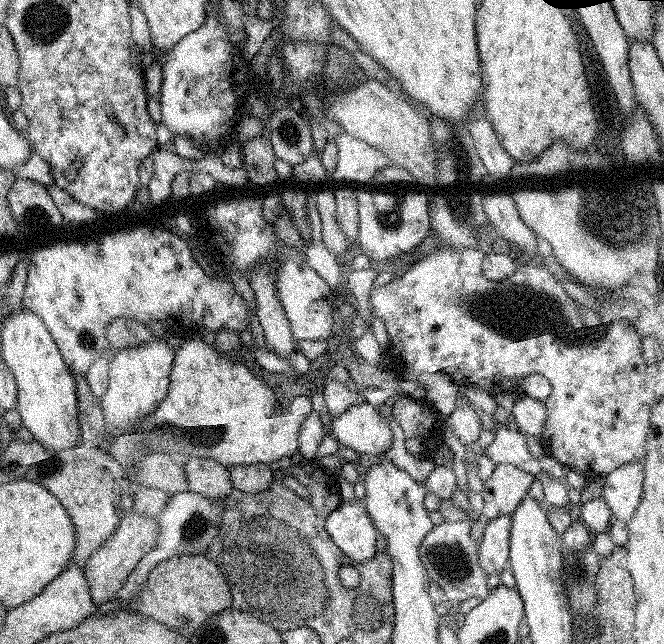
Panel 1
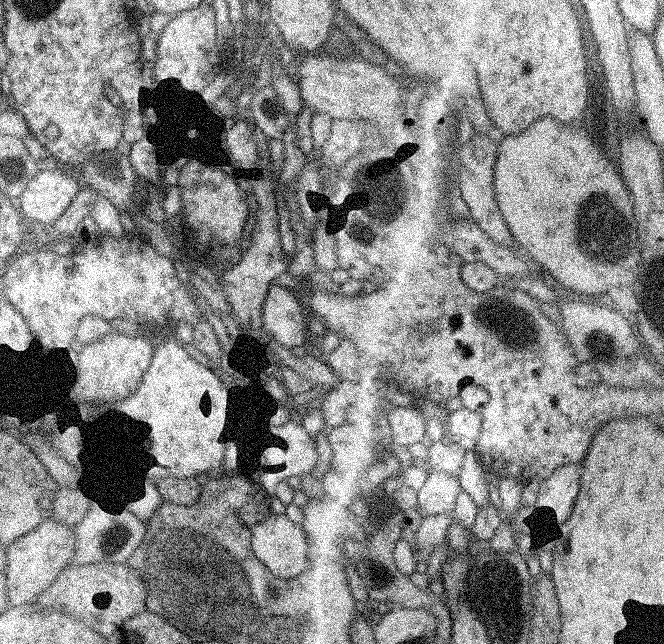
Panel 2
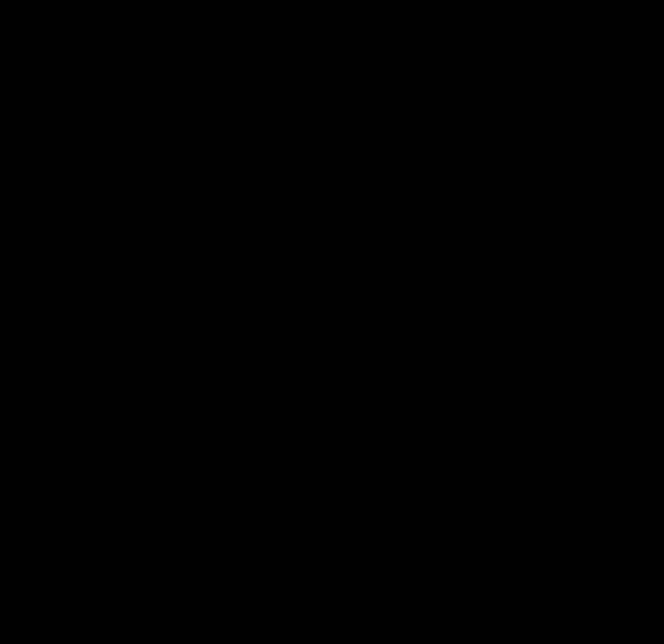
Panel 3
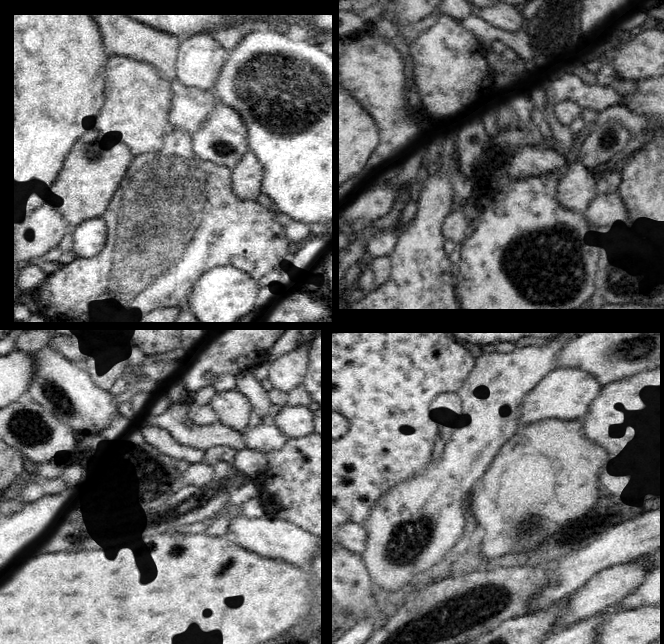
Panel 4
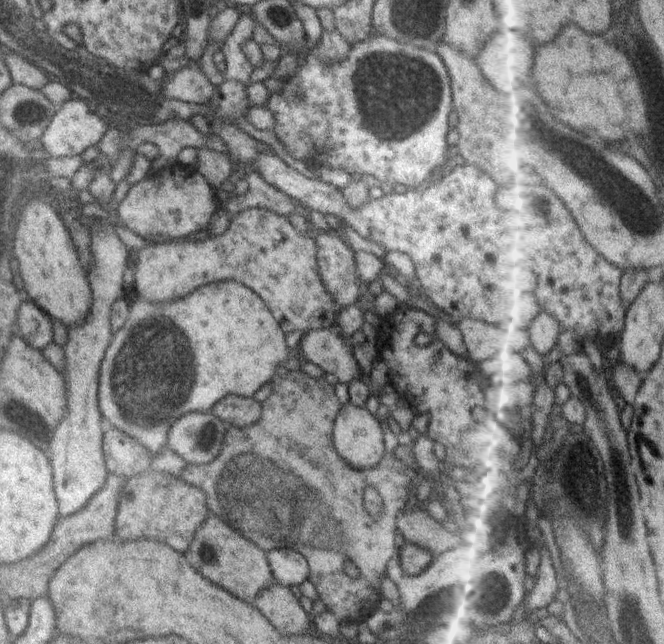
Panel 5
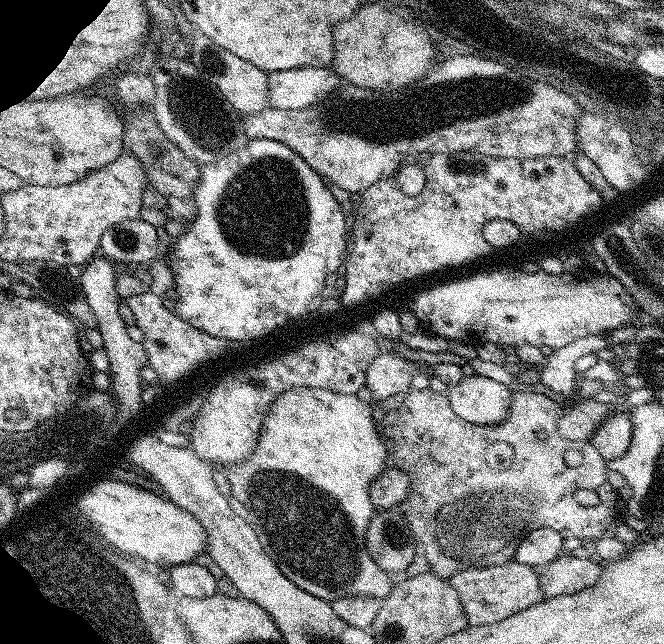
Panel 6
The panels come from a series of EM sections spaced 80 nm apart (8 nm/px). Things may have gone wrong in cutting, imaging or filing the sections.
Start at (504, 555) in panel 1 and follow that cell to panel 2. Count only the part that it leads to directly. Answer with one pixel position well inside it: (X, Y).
(432, 532)

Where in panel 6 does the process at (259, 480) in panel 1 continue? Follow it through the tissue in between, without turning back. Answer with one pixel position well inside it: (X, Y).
(393, 486)

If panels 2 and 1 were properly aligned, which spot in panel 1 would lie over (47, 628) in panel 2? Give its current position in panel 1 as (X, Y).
(127, 627)

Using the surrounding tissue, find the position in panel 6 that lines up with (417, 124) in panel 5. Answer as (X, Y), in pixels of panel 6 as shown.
(305, 209)

